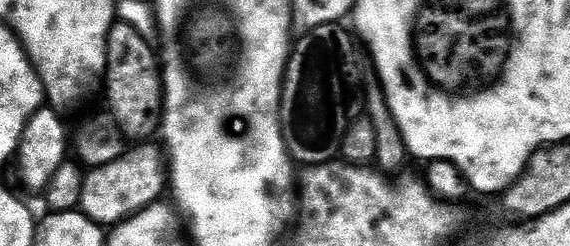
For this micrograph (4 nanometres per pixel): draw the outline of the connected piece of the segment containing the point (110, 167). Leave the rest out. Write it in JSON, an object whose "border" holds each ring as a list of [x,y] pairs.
{"border":[[[151,144],[138,145],[141,147],[137,150],[132,149],[117,160],[86,171],[85,188],[81,192],[81,200],[79,201],[79,210],[85,217],[104,228],[114,228],[119,223],[124,222],[126,218],[131,218],[134,214],[140,214],[142,210],[146,210],[148,206],[156,205],[162,199],[159,197],[162,196],[163,190],[165,194],[165,187],[169,182],[169,174],[165,169],[165,154],[160,147],[158,150],[155,146],[147,145]]]}

